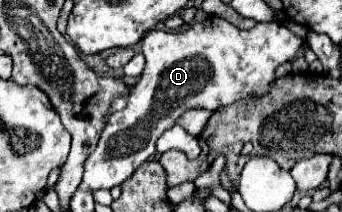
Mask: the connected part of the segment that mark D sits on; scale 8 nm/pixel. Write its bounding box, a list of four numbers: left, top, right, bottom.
[79,17,303,189]

